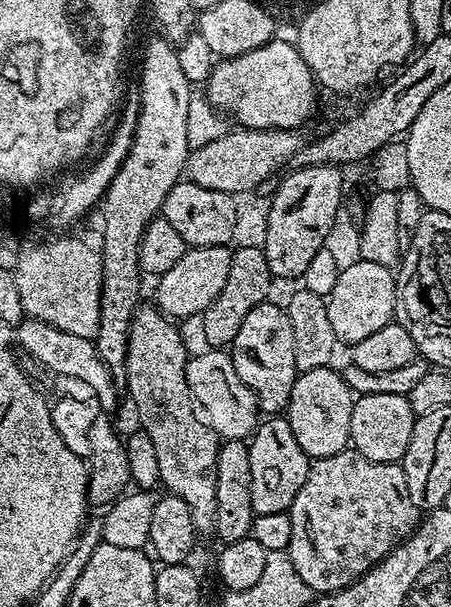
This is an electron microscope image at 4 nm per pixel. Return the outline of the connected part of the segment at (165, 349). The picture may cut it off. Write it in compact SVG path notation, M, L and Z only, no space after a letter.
M144 304L136 311L128 329L126 348L126 376L123 385L136 405L140 417L139 429L150 436L158 456L160 486L182 500L190 508L197 535L211 535L216 528L216 481L218 480L218 452L221 439L208 427L198 413L192 393L186 384L186 364L190 350L184 347L184 338L173 319L168 318L155 305Z

